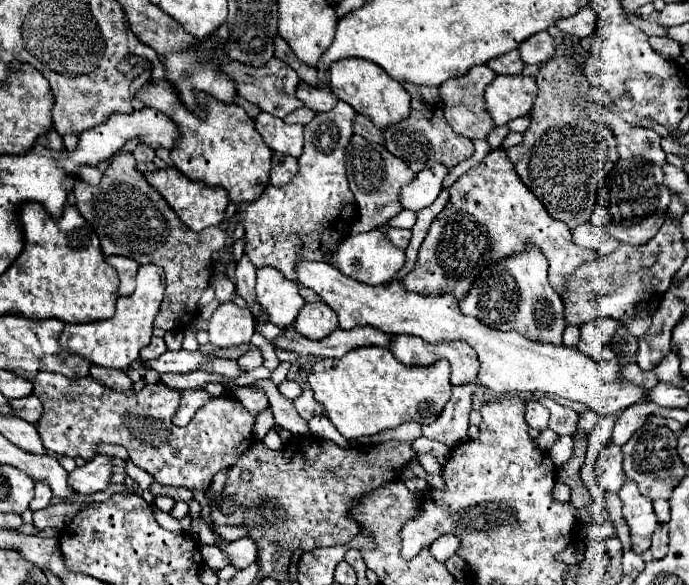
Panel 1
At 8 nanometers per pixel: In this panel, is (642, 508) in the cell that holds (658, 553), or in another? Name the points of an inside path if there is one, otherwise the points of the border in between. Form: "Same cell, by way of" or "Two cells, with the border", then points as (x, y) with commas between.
Two cells, with the border (650, 550), (651, 540), (654, 531), (658, 528), (659, 524)

